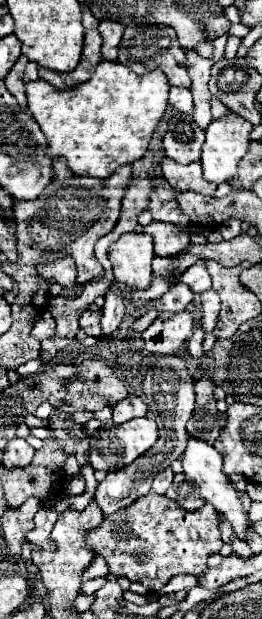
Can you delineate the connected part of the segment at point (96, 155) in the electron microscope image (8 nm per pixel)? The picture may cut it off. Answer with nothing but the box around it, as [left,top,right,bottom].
[26,61,168,177]

